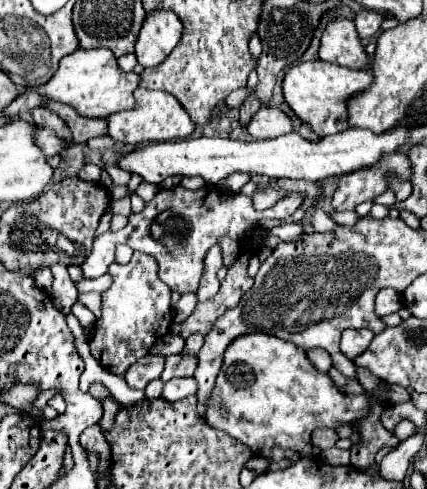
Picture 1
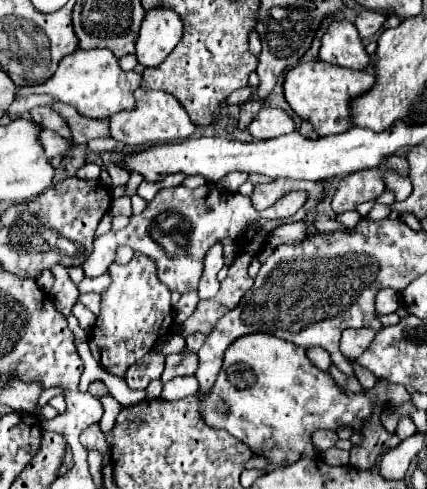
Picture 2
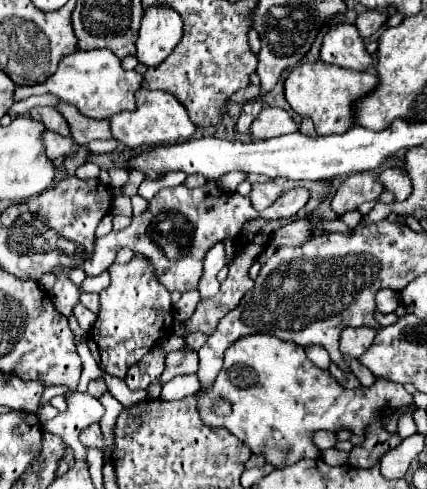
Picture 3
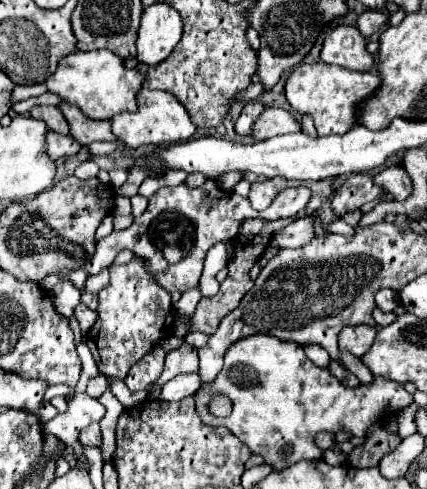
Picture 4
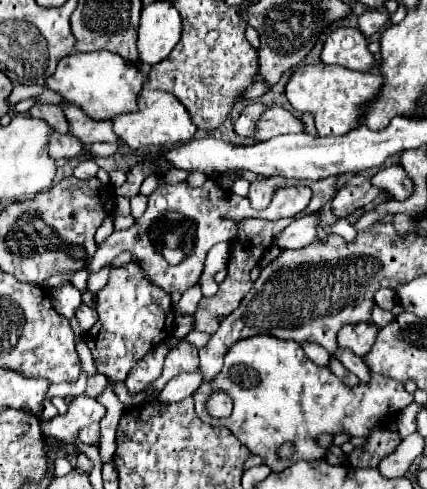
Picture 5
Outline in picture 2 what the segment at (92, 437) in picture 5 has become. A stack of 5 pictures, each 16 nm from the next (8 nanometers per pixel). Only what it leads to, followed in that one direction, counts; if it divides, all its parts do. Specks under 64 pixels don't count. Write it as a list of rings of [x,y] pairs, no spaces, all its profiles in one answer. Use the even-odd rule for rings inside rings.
[[[98,424],[86,428],[82,434],[80,434],[80,442],[86,450],[98,450],[102,454],[102,468],[110,464],[110,450],[108,450],[108,444],[106,444],[106,438],[100,430]]]

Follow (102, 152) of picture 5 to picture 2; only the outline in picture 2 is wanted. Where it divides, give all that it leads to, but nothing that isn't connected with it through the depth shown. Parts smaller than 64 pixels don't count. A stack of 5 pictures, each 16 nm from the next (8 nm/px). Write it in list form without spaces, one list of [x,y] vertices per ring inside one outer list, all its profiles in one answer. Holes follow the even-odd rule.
[[[96,138],[96,140],[90,140],[88,142],[88,148],[90,150],[96,150],[96,152],[104,152],[104,150],[114,150],[116,142],[112,138]]]

